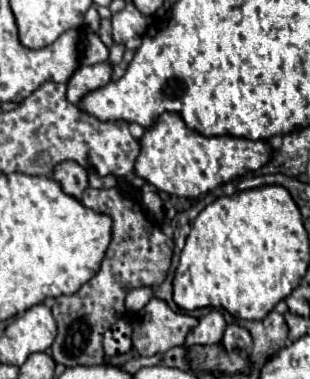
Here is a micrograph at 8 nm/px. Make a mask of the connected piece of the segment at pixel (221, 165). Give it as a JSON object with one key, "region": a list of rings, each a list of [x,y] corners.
{"region":[[[162,113],[152,127],[144,129],[144,135],[138,143],[140,155],[134,163],[136,175],[166,195],[178,195],[186,199],[196,199],[234,177],[242,177],[248,171],[264,167],[272,151],[266,141],[250,141],[232,135],[204,137],[188,129],[178,113]]]}

